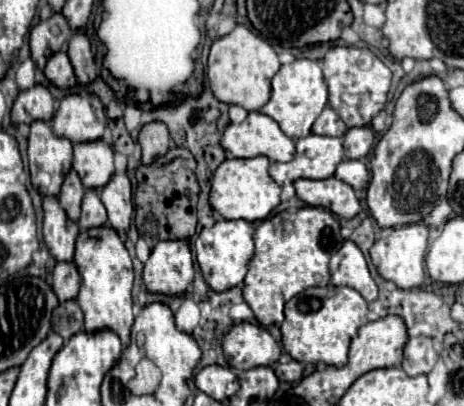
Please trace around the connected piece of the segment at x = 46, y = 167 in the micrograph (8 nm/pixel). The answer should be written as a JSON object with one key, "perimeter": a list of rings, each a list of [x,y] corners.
{"perimeter":[[[35,120],[29,132],[29,172],[31,184],[41,194],[59,194],[65,174],[71,170],[73,148],[67,138],[51,132],[43,120]]]}

